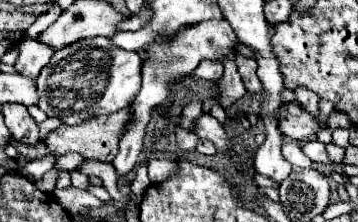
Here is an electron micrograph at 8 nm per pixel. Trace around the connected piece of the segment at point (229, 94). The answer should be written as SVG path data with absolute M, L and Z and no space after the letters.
M222 61L224 65L224 77L216 83L218 89L220 89L220 105L224 111L228 111L238 99L244 97L246 89L242 85L242 79L238 77L238 69L236 69L236 63L234 61Z

